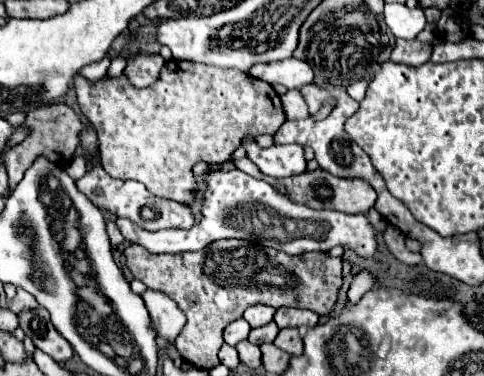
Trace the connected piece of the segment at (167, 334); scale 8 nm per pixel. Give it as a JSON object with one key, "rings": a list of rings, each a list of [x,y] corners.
{"rings":[[[145,290],[141,298],[149,310],[149,316],[153,320],[153,326],[157,328],[159,338],[173,344],[175,336],[185,326],[185,314],[177,306],[177,302],[157,290]]]}

